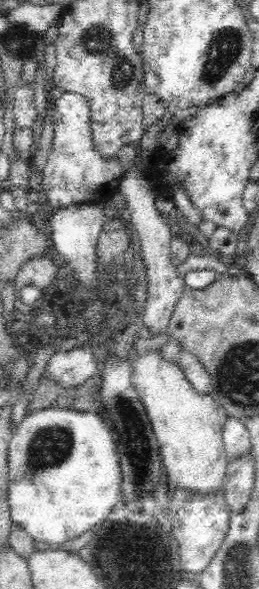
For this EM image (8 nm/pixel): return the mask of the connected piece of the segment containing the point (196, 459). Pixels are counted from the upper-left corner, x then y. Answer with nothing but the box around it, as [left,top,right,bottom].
[132,350,230,494]

